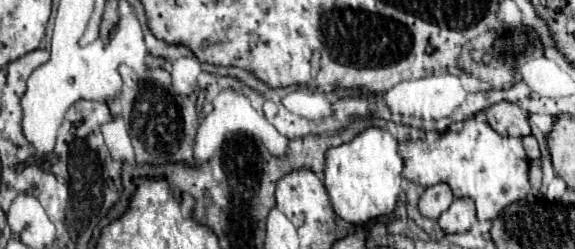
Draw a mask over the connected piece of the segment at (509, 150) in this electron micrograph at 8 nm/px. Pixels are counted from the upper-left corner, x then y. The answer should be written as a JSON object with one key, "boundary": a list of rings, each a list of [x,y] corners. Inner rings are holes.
{"boundary":[[[472,117],[464,121],[462,129],[442,135],[442,153],[426,139],[402,143],[400,149],[404,151],[404,179],[422,187],[448,183],[456,199],[470,197],[474,201],[478,221],[496,219],[508,205],[530,193],[528,157],[524,153],[522,139],[498,135],[484,119]]]}

